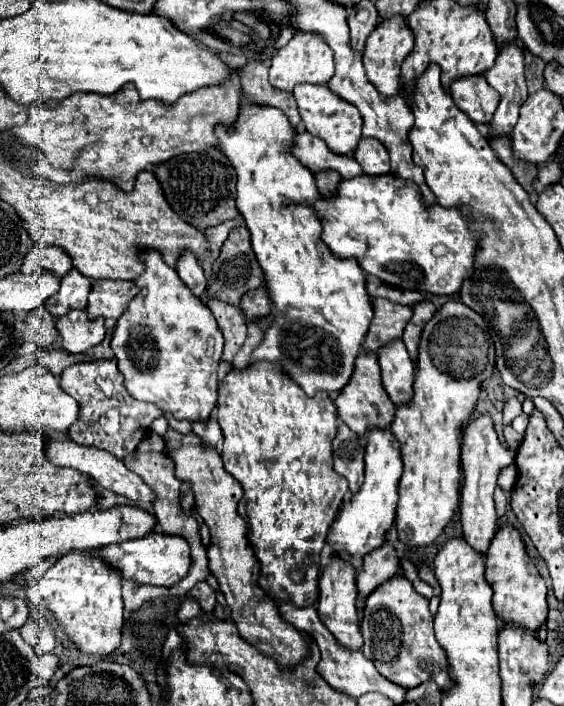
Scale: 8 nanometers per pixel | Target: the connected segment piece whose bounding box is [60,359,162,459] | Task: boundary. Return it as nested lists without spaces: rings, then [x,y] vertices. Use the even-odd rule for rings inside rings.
[[[114,359],[82,361],[66,367],[60,375],[60,387],[68,395],[72,395],[80,405],[78,421],[70,427],[68,435],[76,443],[110,451],[118,459],[136,451],[138,443],[148,433],[150,423],[162,415],[162,411],[156,405],[136,401],[132,399],[132,395],[128,395],[128,391],[122,385],[122,375]]]

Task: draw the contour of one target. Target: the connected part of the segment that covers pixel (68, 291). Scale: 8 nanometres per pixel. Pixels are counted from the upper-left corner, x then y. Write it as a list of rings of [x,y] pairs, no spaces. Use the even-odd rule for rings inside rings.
[[[68,271],[60,281],[60,291],[48,299],[48,311],[58,319],[68,313],[68,309],[84,309],[88,301],[88,291],[92,287],[92,279],[80,275],[80,271]]]

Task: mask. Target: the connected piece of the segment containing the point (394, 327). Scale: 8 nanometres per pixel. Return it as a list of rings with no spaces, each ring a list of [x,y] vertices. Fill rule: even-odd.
[[[372,299],[372,309],[374,309],[374,317],[370,321],[362,349],[376,353],[388,341],[402,337],[404,325],[412,317],[412,307],[396,305],[388,299]]]

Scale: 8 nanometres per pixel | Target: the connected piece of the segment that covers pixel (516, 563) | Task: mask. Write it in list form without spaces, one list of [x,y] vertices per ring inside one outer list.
[[[502,523],[488,547],[486,581],[494,589],[494,599],[492,599],[494,611],[504,623],[516,623],[536,631],[546,621],[546,613],[548,613],[546,583],[540,577],[536,565],[532,563],[520,533],[512,523]]]

